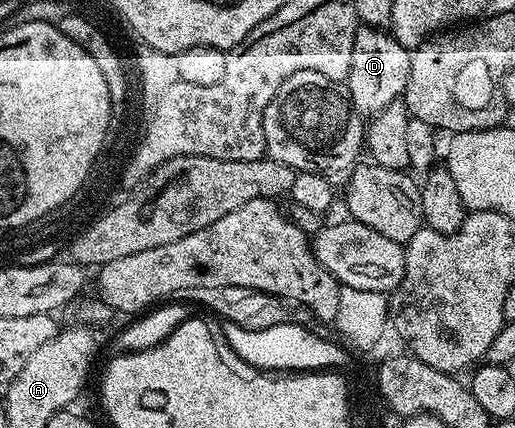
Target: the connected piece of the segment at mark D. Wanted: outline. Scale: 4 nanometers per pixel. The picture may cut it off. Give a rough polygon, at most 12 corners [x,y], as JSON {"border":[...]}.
{"border":[[359,24],[344,88],[369,119],[405,94],[411,50]]}

